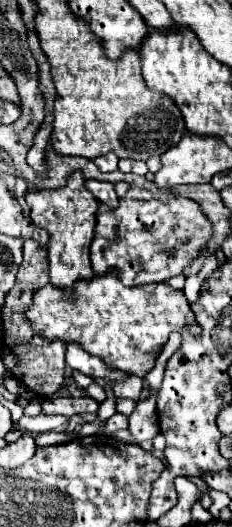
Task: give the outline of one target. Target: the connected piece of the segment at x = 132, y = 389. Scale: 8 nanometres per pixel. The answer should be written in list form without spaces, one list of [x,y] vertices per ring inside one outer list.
[[[129,376],[127,380],[113,384],[113,394],[117,398],[129,398],[129,400],[135,400],[135,402],[139,402],[141,390],[143,390],[143,380],[137,378],[137,376]]]

